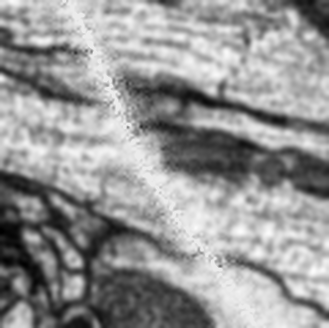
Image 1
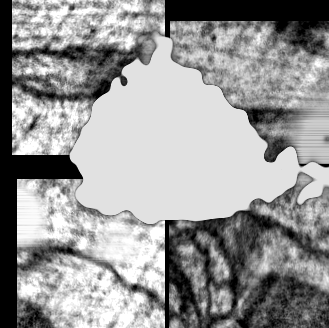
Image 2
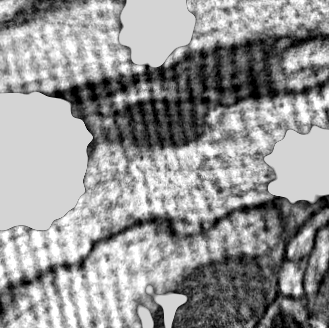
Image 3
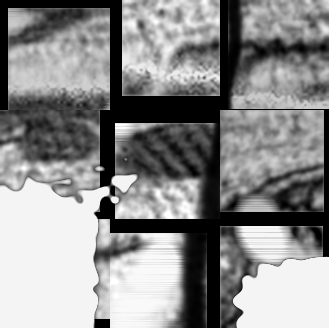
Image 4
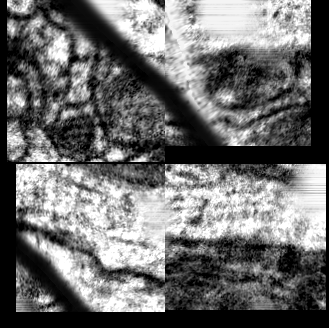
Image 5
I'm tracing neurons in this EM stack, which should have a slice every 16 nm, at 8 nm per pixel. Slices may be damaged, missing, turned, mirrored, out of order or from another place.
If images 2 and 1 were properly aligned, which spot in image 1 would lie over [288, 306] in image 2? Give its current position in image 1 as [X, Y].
[140, 301]

